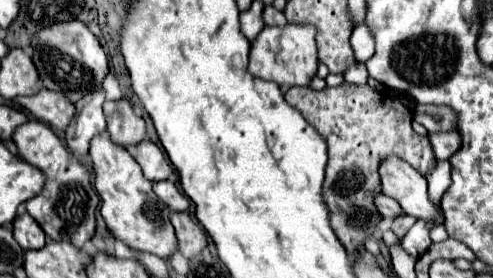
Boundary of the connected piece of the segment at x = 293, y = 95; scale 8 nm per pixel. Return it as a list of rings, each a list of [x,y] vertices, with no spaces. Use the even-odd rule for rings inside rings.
[[[343,82],[338,87],[325,87],[324,91],[292,87],[286,91],[286,101],[312,123],[328,145],[322,197],[330,211],[330,225],[336,231],[338,241],[354,259],[364,245],[364,239],[380,221],[380,213],[376,211],[376,205],[372,205],[372,197],[380,191],[380,161],[390,155],[404,157],[420,175],[428,175],[428,171],[436,167],[430,139],[428,135],[414,133],[412,111],[404,103],[384,97],[368,85]]]

